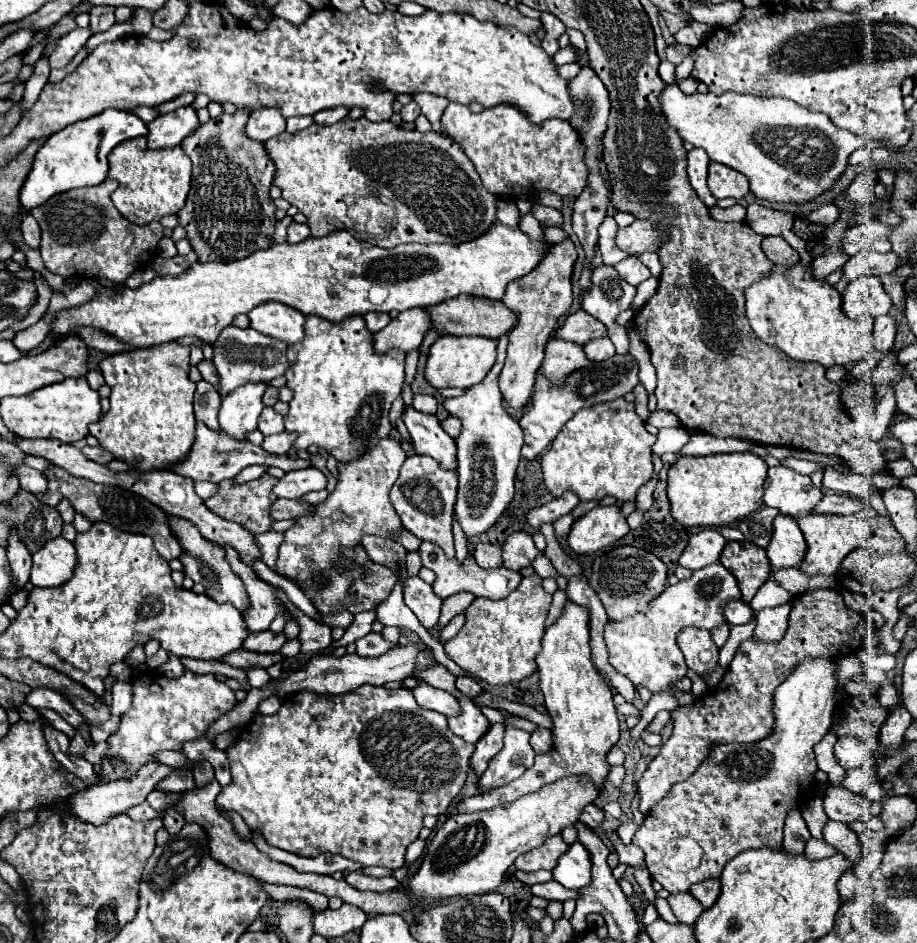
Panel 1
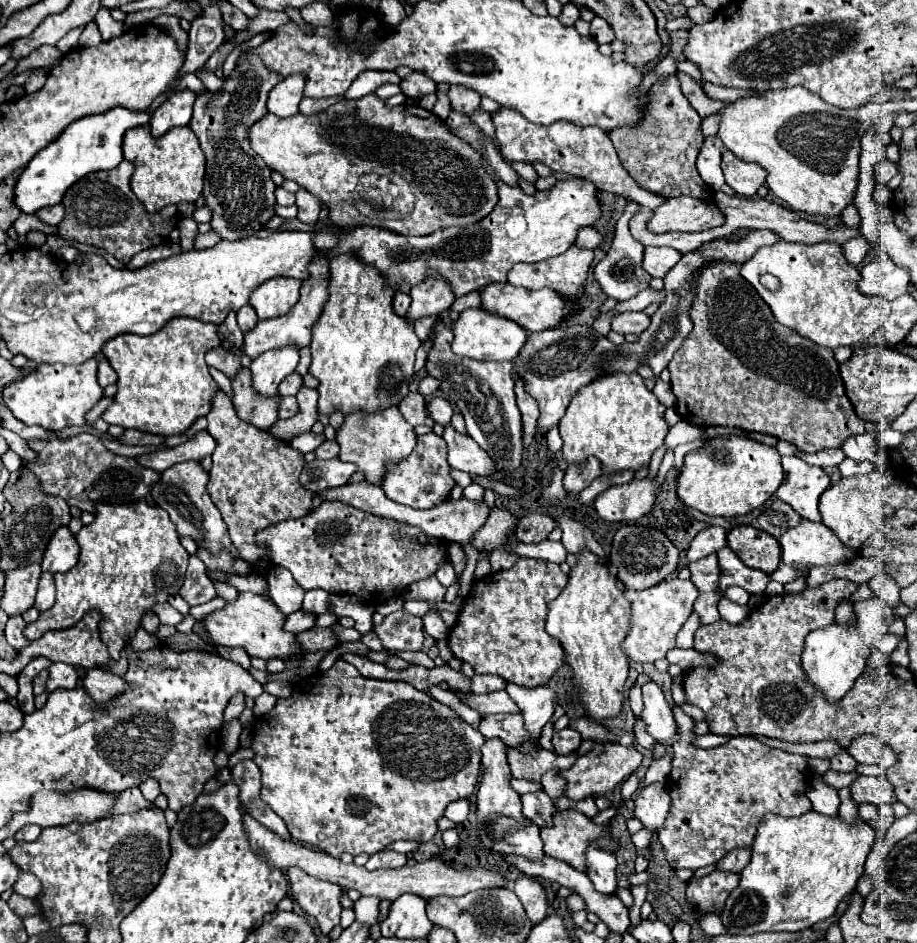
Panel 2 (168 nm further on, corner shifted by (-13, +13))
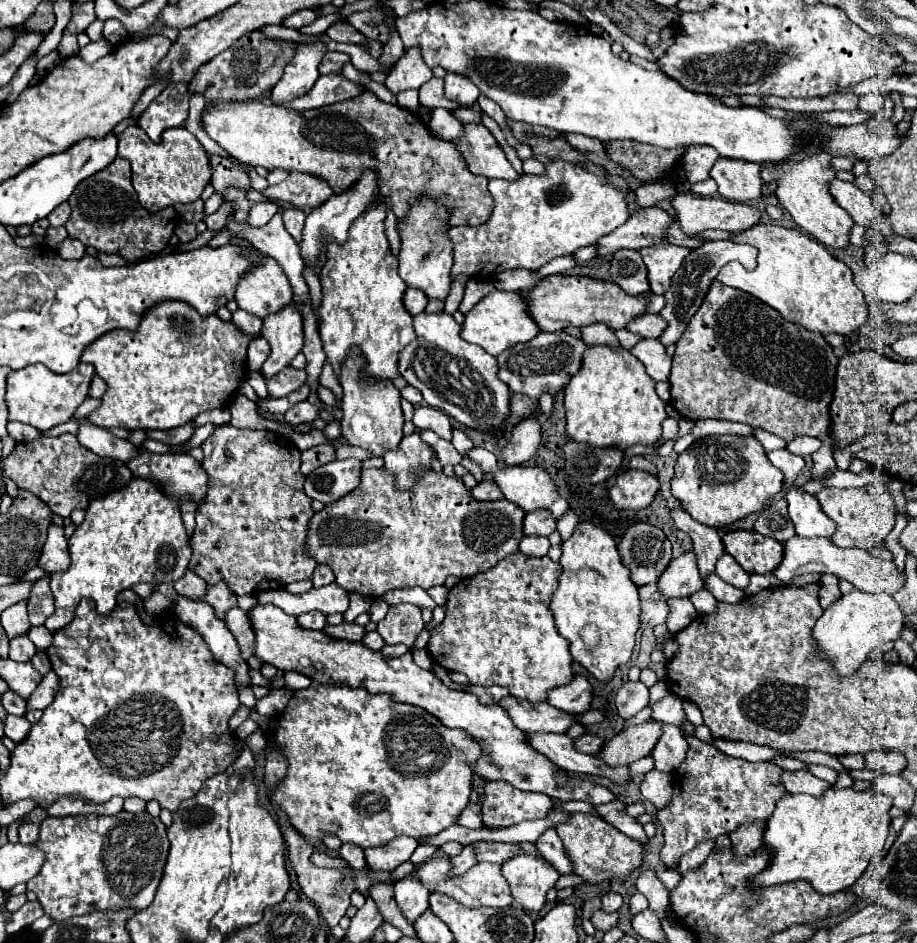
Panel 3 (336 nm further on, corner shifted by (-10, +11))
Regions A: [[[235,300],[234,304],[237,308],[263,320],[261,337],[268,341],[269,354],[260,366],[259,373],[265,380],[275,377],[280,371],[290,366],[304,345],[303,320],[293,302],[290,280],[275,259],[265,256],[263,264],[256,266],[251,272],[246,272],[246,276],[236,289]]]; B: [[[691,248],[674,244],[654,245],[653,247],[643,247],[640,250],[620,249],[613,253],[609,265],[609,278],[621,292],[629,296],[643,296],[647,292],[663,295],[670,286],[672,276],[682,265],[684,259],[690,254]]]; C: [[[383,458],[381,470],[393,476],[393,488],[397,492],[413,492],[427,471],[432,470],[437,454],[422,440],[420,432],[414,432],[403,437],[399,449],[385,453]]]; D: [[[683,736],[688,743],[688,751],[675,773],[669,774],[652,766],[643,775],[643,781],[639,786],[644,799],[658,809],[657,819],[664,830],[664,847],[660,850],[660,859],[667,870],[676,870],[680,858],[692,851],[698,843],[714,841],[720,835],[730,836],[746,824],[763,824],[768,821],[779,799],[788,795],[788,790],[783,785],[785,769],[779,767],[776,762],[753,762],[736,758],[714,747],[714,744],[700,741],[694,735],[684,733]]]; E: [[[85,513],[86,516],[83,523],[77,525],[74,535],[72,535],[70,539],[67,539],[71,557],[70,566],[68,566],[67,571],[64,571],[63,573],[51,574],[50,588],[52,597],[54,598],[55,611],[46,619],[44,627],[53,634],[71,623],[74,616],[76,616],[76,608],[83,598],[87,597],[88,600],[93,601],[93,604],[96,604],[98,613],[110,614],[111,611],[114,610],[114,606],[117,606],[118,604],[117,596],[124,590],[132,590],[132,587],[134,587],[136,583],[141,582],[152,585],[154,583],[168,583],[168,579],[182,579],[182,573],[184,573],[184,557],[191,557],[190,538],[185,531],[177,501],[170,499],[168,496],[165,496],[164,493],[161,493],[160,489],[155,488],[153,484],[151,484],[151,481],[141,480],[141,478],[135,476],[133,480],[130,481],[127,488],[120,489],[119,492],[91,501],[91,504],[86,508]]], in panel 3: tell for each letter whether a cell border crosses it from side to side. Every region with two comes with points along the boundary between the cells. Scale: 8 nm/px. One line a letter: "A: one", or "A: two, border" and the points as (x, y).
A: two, border (292, 302), (282, 310), (266, 316), (263, 320)
B: two, border (639, 250), (646, 268), (650, 291)
C: one
D: two, border (672, 774), (672, 794), (669, 800), (658, 809)
E: one

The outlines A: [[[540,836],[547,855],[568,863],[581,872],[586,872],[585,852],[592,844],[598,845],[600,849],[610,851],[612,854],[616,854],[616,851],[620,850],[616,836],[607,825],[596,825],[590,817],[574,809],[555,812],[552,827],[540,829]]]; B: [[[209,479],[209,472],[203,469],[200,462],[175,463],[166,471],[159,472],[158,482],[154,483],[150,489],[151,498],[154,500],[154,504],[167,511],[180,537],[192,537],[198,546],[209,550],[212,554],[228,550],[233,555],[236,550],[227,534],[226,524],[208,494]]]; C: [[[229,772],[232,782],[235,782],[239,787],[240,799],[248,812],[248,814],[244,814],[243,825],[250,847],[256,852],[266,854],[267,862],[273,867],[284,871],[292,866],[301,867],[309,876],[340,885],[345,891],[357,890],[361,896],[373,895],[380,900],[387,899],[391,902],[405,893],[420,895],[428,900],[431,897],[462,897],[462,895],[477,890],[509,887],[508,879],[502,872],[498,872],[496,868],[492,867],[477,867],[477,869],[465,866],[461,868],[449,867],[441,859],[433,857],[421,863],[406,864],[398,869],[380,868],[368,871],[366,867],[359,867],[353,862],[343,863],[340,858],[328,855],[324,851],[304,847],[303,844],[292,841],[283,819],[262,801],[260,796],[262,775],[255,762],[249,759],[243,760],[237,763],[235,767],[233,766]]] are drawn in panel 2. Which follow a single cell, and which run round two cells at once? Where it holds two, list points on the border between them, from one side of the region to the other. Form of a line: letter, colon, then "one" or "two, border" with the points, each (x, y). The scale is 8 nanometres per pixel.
A: one
B: one
C: two, border (248, 814), (272, 830), (280, 838), (291, 840)

